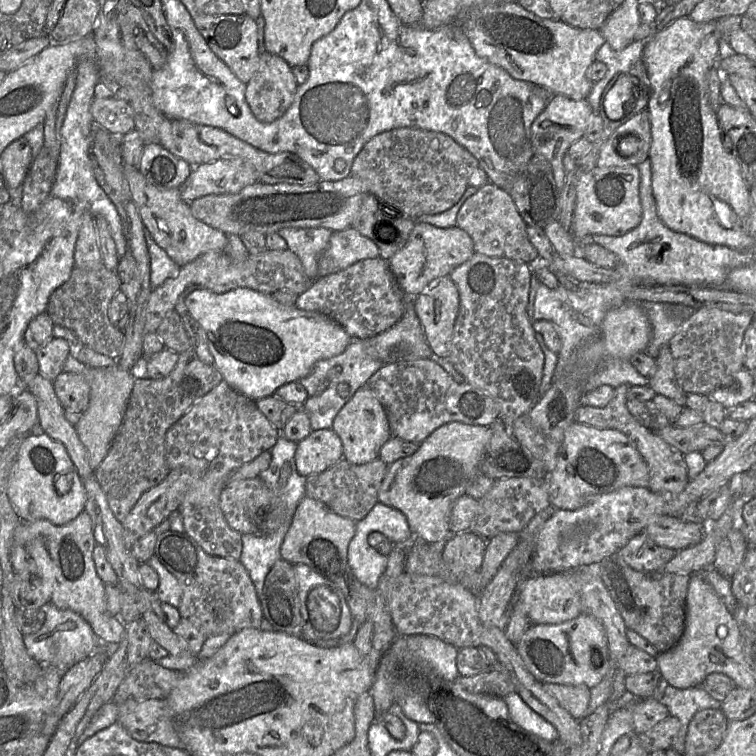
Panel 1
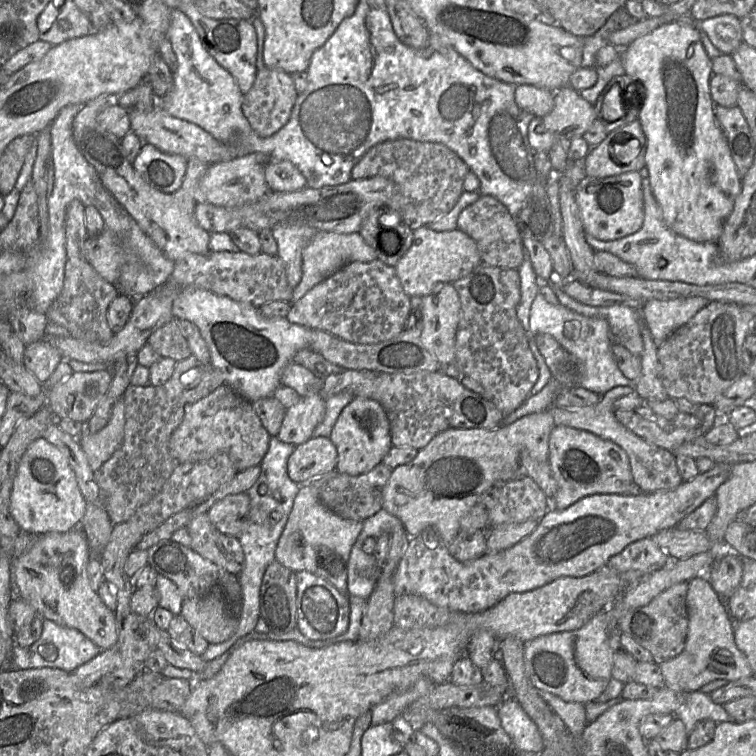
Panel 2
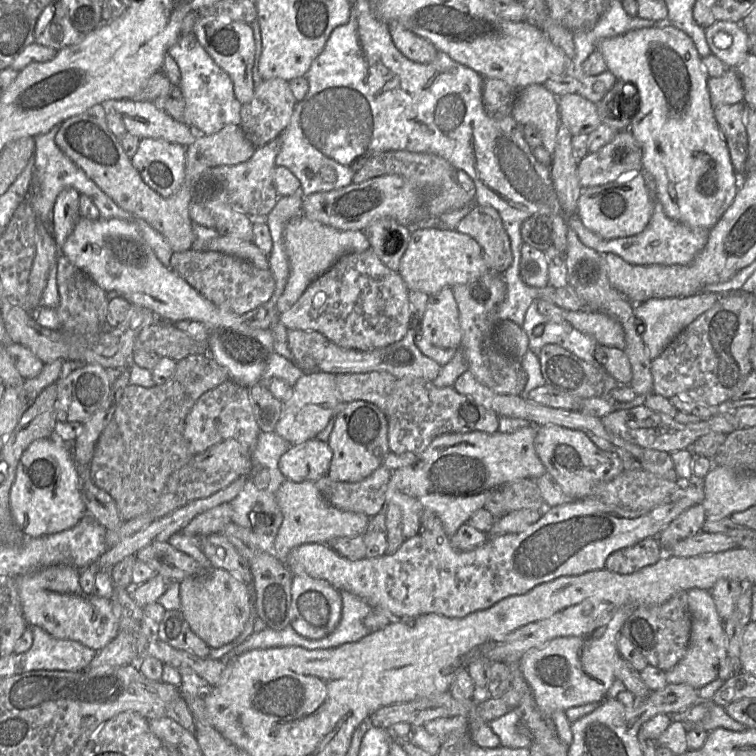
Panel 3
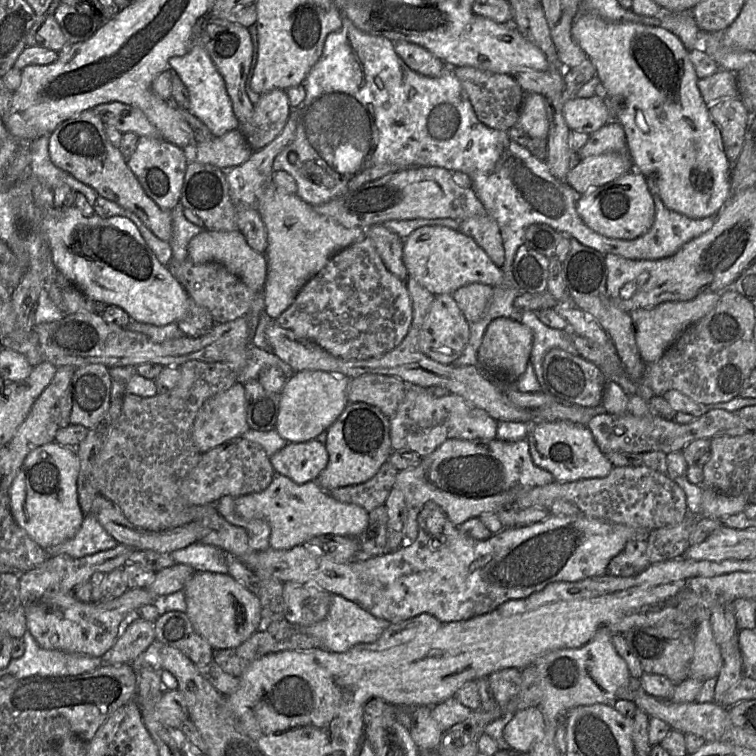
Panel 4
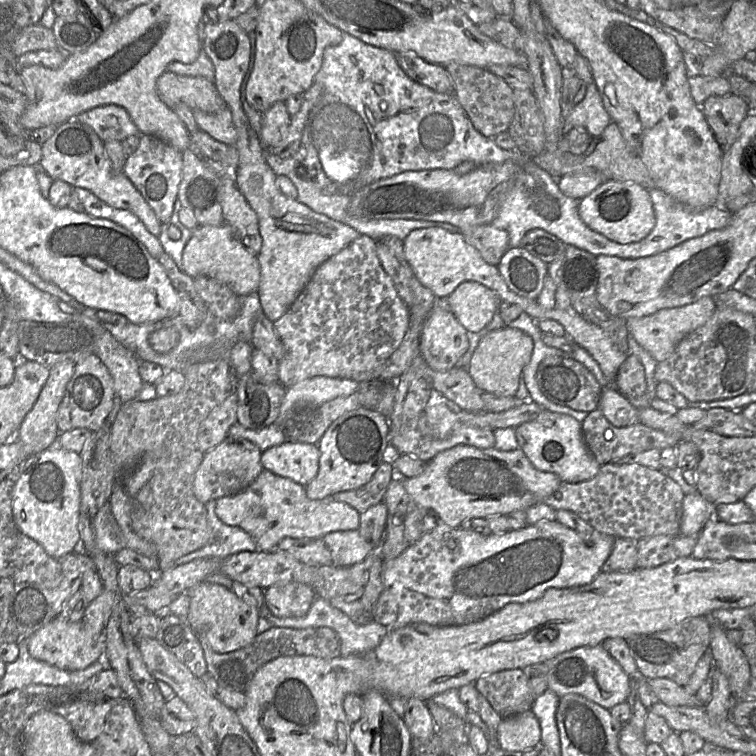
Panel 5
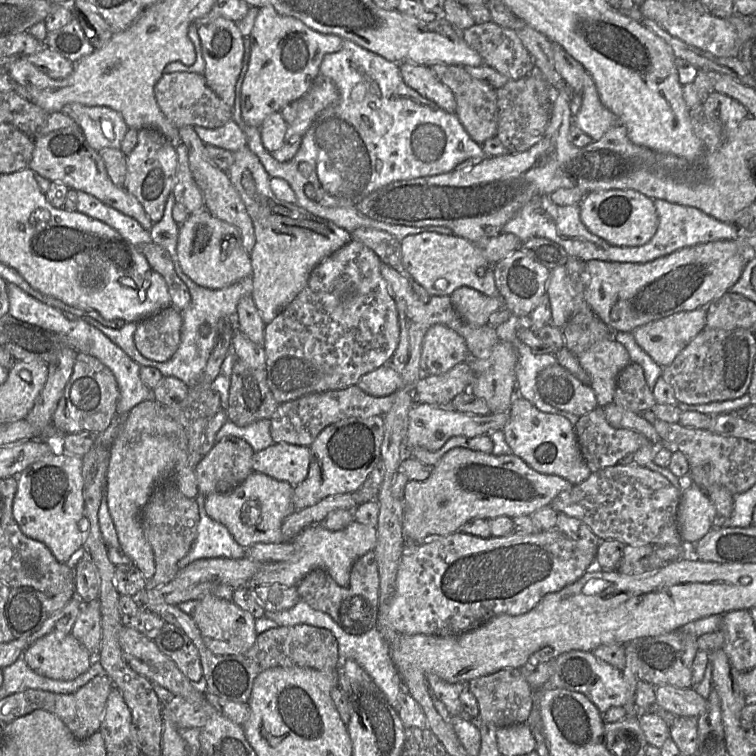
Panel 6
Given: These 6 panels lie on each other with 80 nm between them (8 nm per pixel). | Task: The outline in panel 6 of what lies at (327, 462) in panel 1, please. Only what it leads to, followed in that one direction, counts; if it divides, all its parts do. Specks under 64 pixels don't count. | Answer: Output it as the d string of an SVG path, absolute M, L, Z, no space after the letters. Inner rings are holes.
M276 443L254 453L252 469L295 487L307 477L310 459L309 447Z

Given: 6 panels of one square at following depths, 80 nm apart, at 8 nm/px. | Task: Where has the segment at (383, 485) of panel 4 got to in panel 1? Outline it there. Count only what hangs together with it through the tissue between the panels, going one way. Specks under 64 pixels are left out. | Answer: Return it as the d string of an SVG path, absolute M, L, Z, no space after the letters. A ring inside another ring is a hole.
M379 457L362 465L342 459L329 469L309 476L305 483L306 495L321 502L332 512L358 522L379 502L378 491L387 474L388 466Z

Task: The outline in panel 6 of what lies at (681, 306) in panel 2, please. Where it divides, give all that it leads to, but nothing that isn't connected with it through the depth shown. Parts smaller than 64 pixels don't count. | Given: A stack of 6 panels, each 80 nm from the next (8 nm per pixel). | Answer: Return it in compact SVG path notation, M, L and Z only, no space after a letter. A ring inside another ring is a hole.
M705 308L681 311L636 327L631 333L638 345L661 367L669 365L679 352L699 334L706 323Z

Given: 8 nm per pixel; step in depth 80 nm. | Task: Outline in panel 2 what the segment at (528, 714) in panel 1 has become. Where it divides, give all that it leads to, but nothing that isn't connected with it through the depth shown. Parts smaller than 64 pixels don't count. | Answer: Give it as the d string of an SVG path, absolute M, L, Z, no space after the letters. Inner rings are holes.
M512 696L498 706L498 716L517 749L536 754L542 752L544 742L537 725Z

